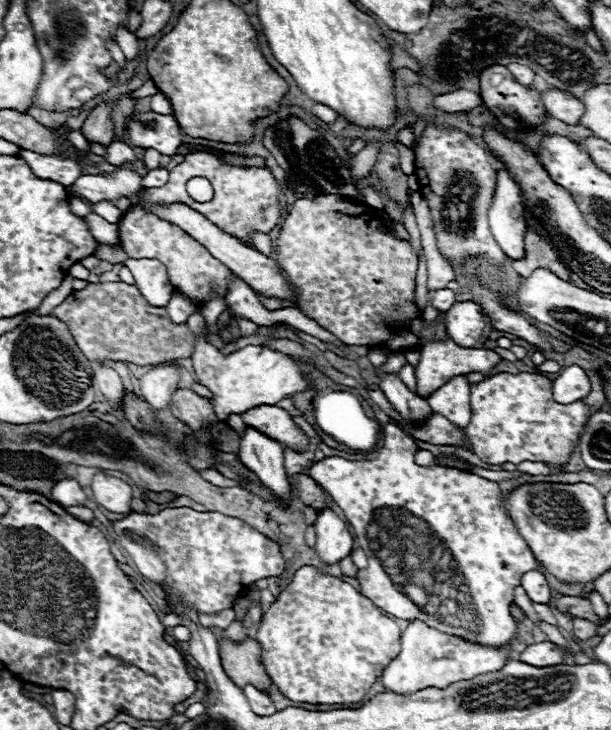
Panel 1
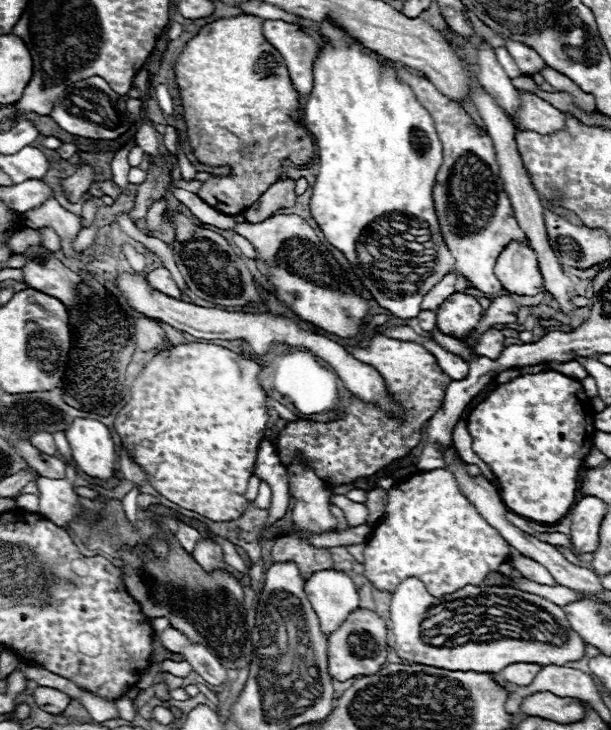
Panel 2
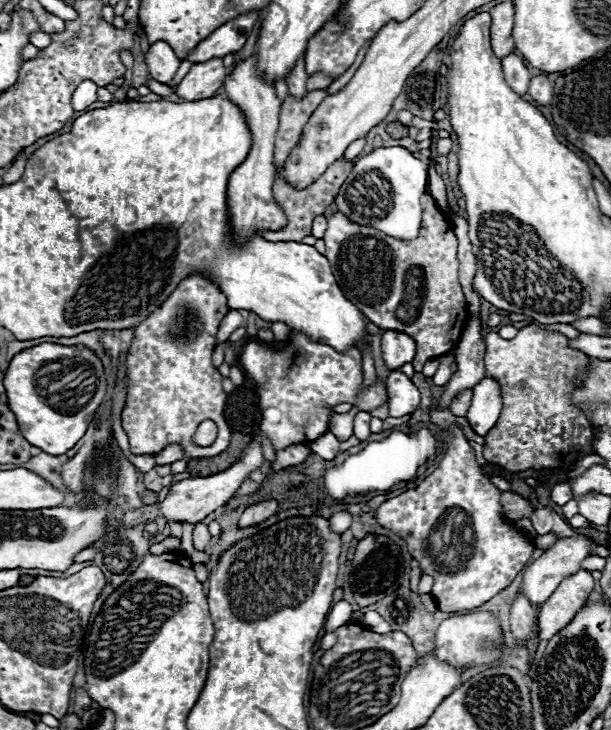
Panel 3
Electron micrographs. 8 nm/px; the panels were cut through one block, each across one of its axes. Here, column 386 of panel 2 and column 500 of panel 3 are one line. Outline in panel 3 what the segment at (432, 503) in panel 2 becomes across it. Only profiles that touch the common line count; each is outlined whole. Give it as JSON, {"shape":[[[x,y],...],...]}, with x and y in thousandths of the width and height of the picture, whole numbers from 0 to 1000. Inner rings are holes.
{"shape":[[[740,581],[733,586],[733,614],[717,641],[704,652],[697,652],[678,671],[664,671],[648,682],[632,685],[615,699],[619,718],[642,726],[668,745],[668,756],[687,773],[691,786],[710,789],[707,816],[723,838],[769,838],[786,833],[848,789],[848,784],[861,775],[871,756],[877,753],[871,737],[861,734],[841,715],[825,710],[818,677],[822,674],[795,652],[786,649],[776,616],[759,600],[756,586]]]}

